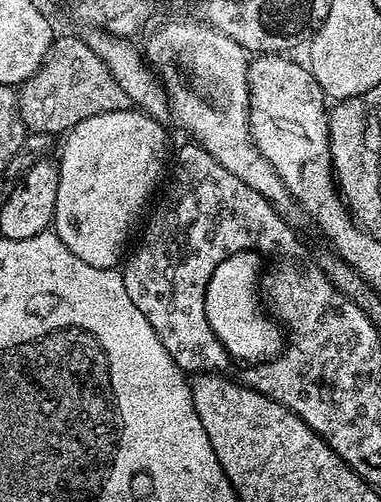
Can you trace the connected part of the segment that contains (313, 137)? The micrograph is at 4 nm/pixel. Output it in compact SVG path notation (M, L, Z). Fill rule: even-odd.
M260 53L260 54L257 54L255 56L255 58L253 58L251 60L251 62L249 62L249 64L248 64L248 124L250 125L250 133L252 134L253 141L255 141L255 143L256 143L256 148L262 153L262 157L266 157L266 161L270 161L270 165L278 173L278 177L282 177L282 181L286 185L286 189L290 189L290 193L293 195L293 197L295 197L296 202L298 202L302 205L302 209L308 215L309 220L311 220L311 222L313 224L317 223L317 225L320 226L321 233L324 234L326 238L328 238L329 245L327 245L327 246L329 248L331 248L331 250L333 252L335 252L338 250L340 245L342 245L342 243L344 243L344 241L346 241L346 239L344 239L344 237L346 237L346 231L348 231L348 235L350 235L350 231L358 231L361 229L361 226L359 223L356 222L355 219L352 218L352 212L349 211L348 205L347 205L347 203L344 202L344 200L340 194L340 189L336 185L336 176L335 176L333 169L332 169L332 154L330 153L330 137L328 136L329 108L327 106L324 107L324 103L326 104L326 96L325 96L324 90L321 89L321 87L318 85L318 81L316 80L316 78L312 76L311 70L309 70L309 68L307 66L305 66L305 64L303 62L301 62L302 64L295 63L294 60L288 59L288 58L292 58L292 57L285 57L283 54L280 54L280 53Z

